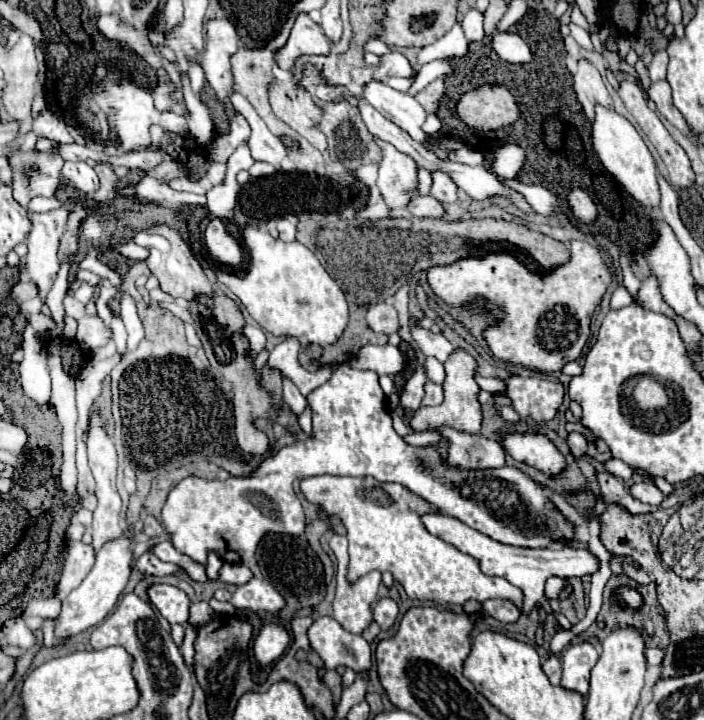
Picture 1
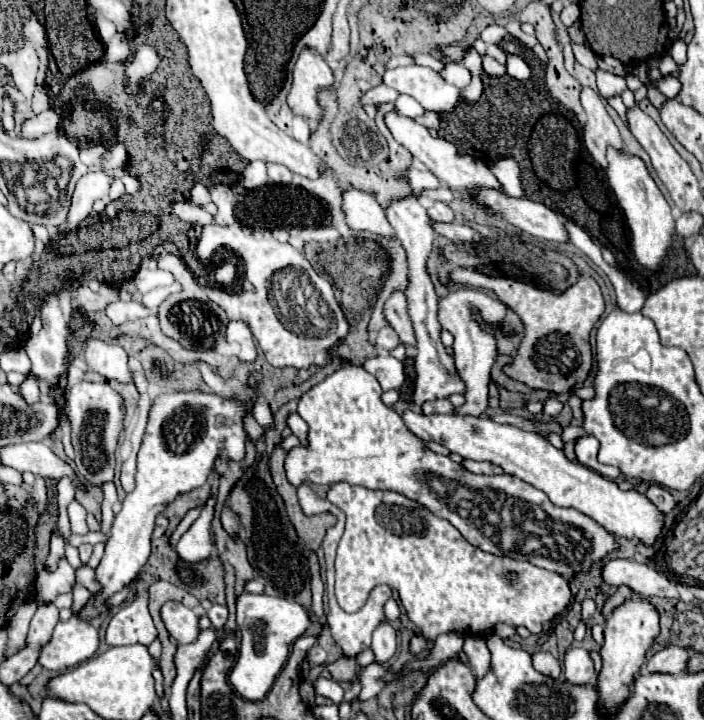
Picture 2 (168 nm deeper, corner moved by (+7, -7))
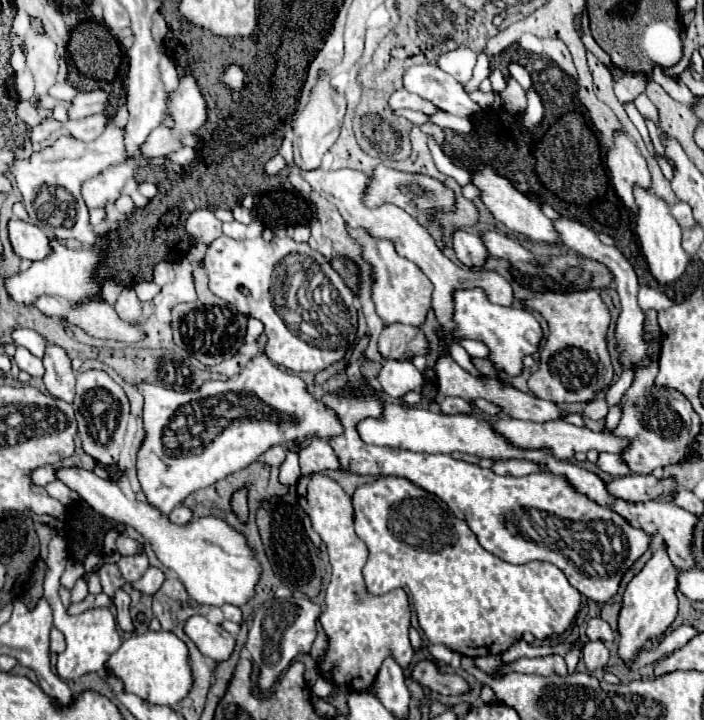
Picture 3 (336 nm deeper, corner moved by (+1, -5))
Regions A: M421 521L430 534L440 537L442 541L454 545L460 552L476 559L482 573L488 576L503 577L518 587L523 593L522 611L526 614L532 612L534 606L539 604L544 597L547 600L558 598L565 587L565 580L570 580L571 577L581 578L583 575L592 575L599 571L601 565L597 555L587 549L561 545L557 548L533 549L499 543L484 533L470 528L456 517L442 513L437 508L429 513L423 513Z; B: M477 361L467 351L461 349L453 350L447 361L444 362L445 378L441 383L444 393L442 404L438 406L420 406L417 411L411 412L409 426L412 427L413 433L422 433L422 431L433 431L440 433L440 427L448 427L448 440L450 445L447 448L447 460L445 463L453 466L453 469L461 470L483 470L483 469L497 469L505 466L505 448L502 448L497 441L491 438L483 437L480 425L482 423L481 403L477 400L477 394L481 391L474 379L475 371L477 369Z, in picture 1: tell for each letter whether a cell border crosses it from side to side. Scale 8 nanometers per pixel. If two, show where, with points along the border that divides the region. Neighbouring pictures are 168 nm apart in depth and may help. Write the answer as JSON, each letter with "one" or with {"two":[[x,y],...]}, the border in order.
{"A":{"two":[[565,579],[560,576],[551,576],[544,583],[545,596]]},"B":{"two":[[450,430],[456,429],[462,432],[479,434]]}}

